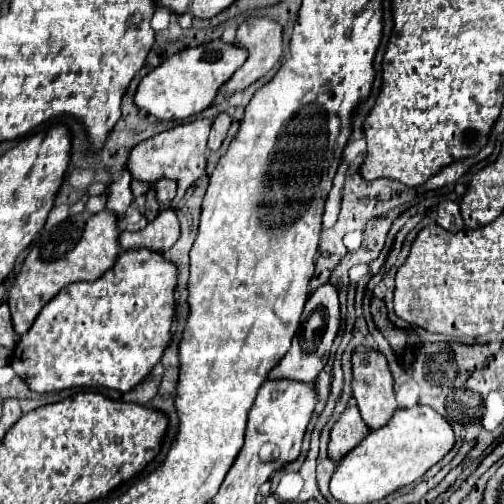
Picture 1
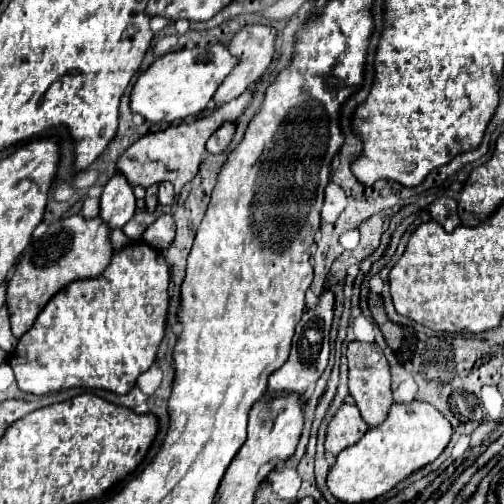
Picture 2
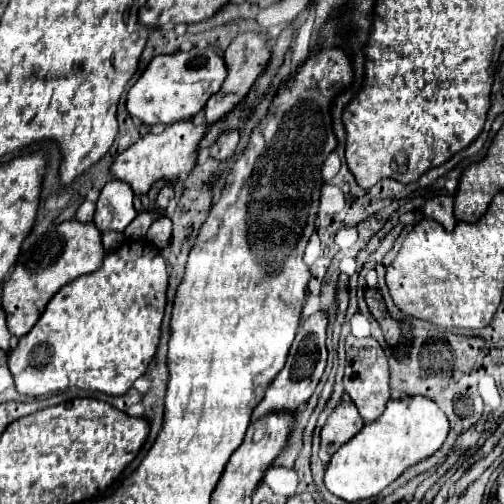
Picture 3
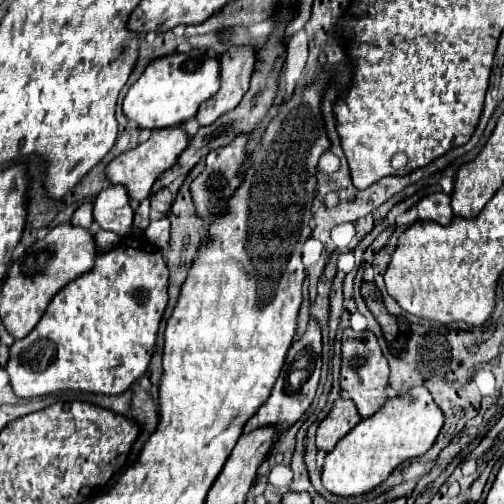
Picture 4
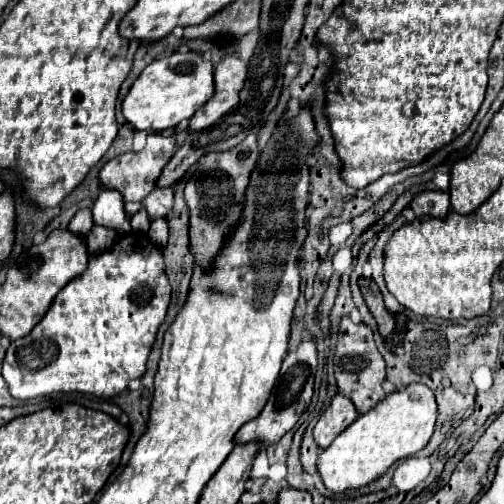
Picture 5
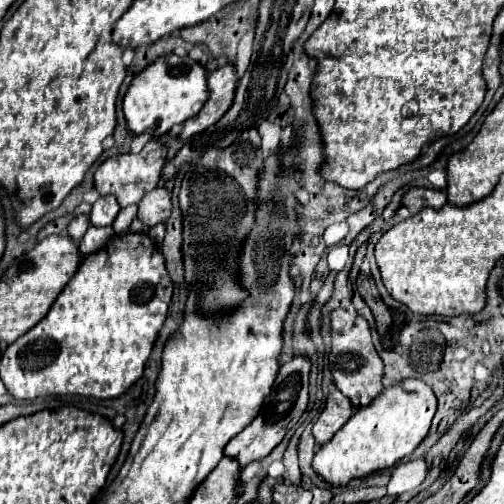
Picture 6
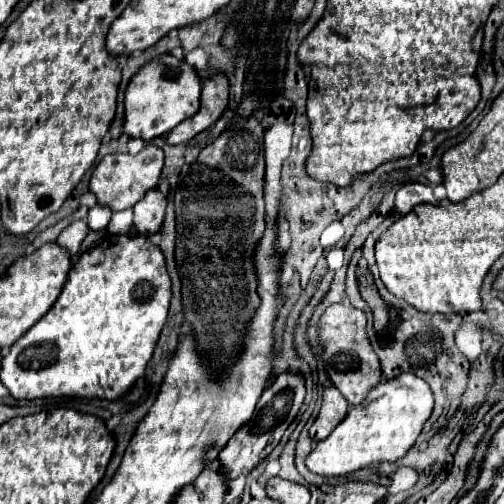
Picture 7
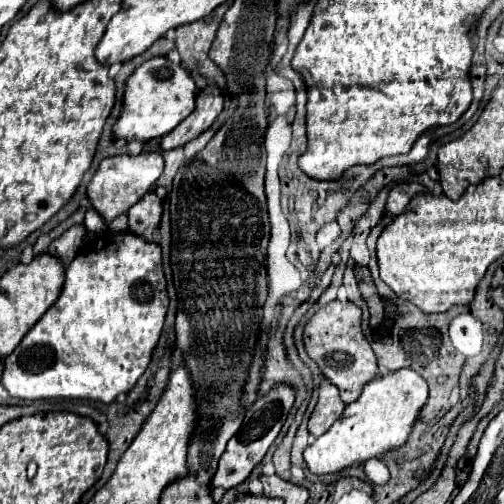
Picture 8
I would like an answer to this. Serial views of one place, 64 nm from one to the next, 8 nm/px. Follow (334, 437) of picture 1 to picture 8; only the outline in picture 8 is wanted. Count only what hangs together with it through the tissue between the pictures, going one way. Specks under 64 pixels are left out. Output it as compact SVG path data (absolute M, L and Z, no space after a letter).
M322 380L322 384L320 384L320 398L318 398L318 404L314 408L314 414L310 416L308 432L314 438L322 436L340 418L344 408L346 408L346 404L340 400L338 390L328 380Z

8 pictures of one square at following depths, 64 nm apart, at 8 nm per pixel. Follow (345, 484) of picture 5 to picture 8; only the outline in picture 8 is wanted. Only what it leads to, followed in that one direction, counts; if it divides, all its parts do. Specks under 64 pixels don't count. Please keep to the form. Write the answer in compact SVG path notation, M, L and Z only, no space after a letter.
M408 368L380 376L364 386L360 398L344 408L344 414L332 428L316 438L306 450L304 460L312 474L326 476L342 472L350 466L364 464L370 458L382 458L384 454L402 448L414 424L420 420L420 414L428 402L428 384L426 380Z

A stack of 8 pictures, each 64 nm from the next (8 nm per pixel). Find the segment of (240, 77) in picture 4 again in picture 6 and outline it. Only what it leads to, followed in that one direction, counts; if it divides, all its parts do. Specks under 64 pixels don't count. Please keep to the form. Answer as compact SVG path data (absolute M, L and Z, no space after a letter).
M228 62L220 68L216 68L208 76L208 90L210 90L208 102L204 104L204 108L196 116L192 116L192 120L188 120L184 124L180 138L186 140L192 134L204 132L212 124L216 124L228 112L228 108L232 106L236 86L238 86L238 78L236 78L236 66L234 64Z

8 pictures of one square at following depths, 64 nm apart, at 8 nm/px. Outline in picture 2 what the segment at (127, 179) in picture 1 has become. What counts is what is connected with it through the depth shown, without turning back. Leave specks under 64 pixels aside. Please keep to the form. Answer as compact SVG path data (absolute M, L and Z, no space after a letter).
M122 174L114 176L102 192L100 198L100 216L110 228L122 228L132 216L136 208L136 198L132 194L130 184Z

